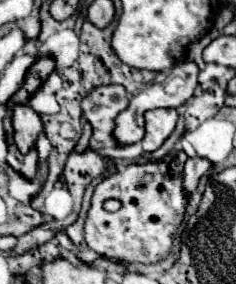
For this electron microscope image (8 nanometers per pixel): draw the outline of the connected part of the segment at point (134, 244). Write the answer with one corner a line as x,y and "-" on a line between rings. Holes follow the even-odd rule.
150,162
150,164
130,164
124,170
104,178
92,196
92,206
86,218
86,244
100,254
102,258
110,258
116,262
132,262
132,264
156,264
170,254
174,234
182,224
186,198
182,194
182,176
176,174
166,178
168,164
166,162
-
150,172
152,182
140,188
142,174
-
116,198
120,200
120,210
106,212
104,202

